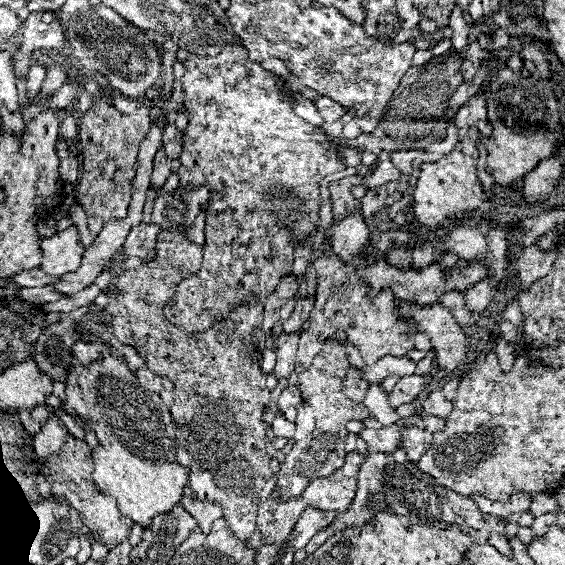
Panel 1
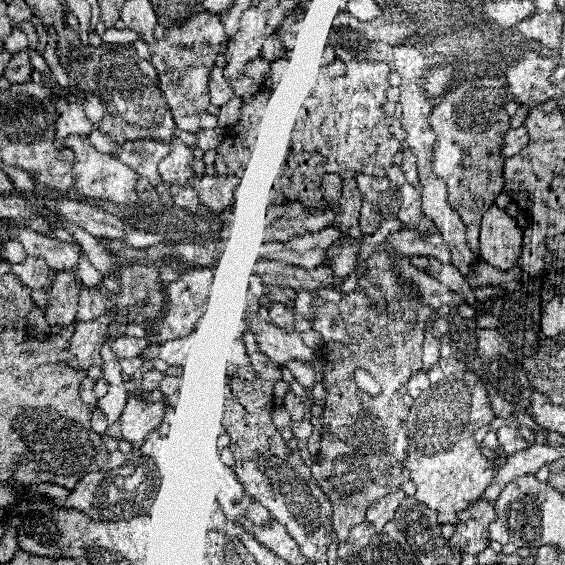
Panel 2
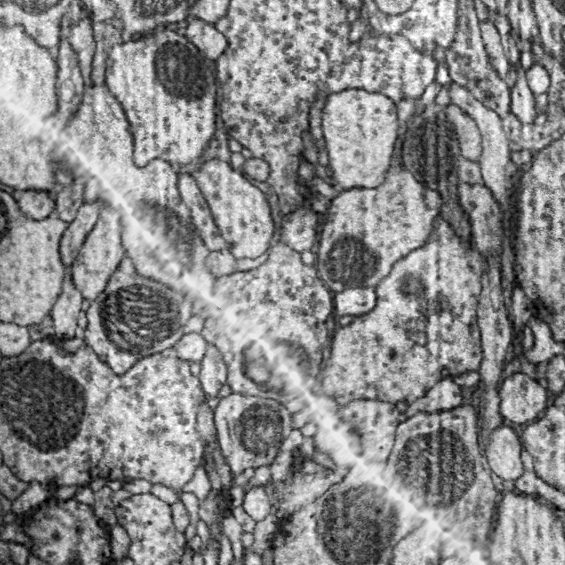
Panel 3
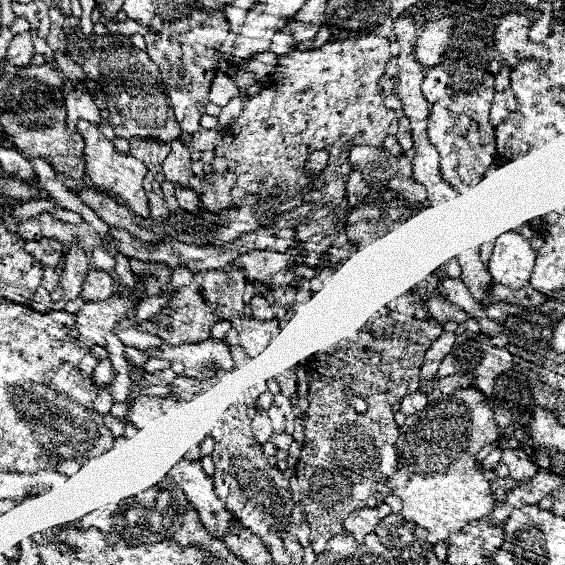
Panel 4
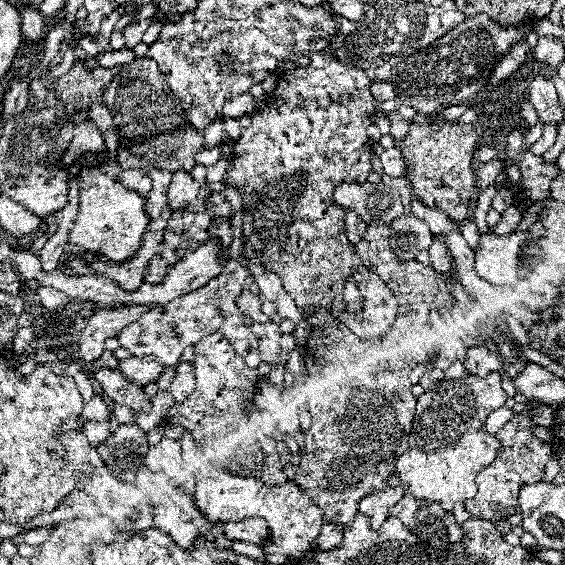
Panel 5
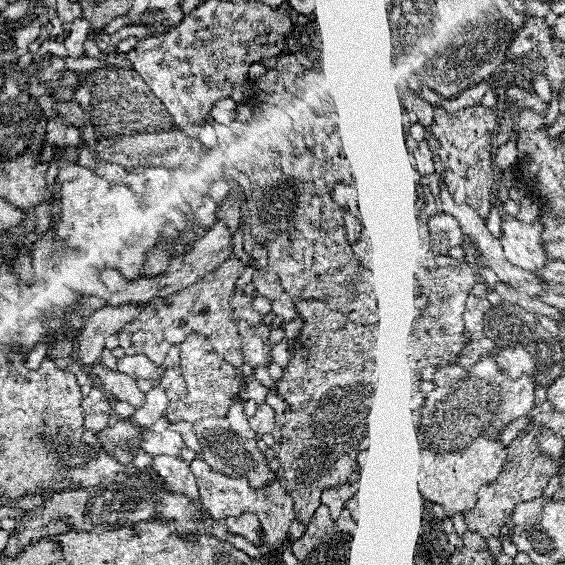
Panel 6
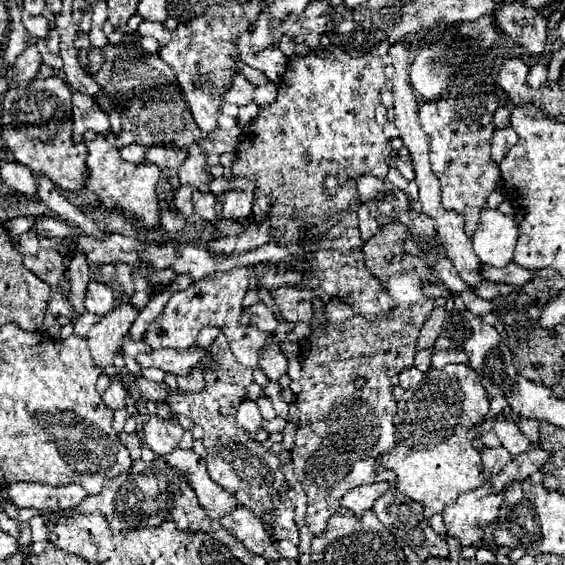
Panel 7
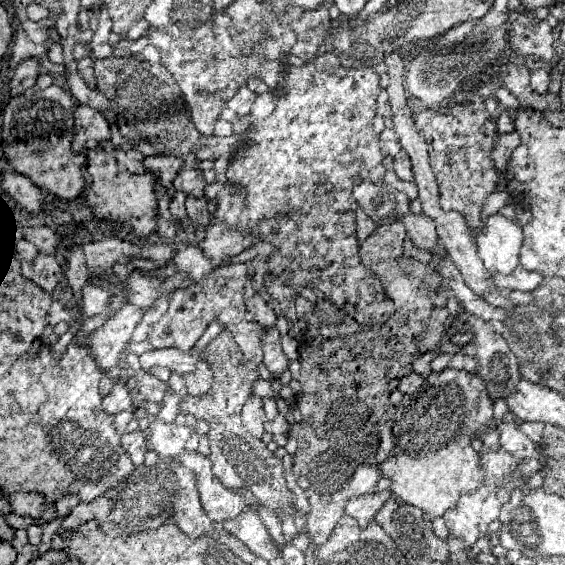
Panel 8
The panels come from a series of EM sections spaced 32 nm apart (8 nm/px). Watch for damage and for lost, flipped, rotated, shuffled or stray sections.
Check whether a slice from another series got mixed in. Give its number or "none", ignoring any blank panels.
3

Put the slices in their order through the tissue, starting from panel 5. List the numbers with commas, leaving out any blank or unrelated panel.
5, 6, 1, 8, 7, 4, 2

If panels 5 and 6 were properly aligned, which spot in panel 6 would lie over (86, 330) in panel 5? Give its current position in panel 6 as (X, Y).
(90, 330)

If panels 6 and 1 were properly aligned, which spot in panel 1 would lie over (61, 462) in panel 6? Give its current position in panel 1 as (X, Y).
(466, 465)

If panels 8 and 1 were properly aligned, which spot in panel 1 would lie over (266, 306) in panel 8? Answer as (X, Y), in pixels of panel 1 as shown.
(291, 312)

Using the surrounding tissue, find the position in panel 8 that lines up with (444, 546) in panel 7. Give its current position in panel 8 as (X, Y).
(445, 550)

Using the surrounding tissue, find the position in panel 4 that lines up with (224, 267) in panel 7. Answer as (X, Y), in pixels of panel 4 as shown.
(218, 264)

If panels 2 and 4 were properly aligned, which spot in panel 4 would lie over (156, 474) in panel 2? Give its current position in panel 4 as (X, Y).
(181, 498)

